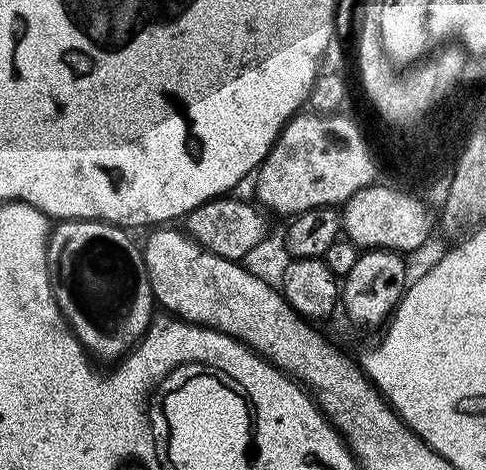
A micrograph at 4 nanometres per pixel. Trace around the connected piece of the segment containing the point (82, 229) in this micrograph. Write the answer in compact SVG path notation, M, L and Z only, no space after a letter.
M68 218L56 221L47 235L47 275L55 303L79 343L92 359L100 363L111 364L130 354L143 339L157 314L157 303L149 284L143 251L140 243L135 243L127 234L130 233L124 227L114 226L111 222Z

